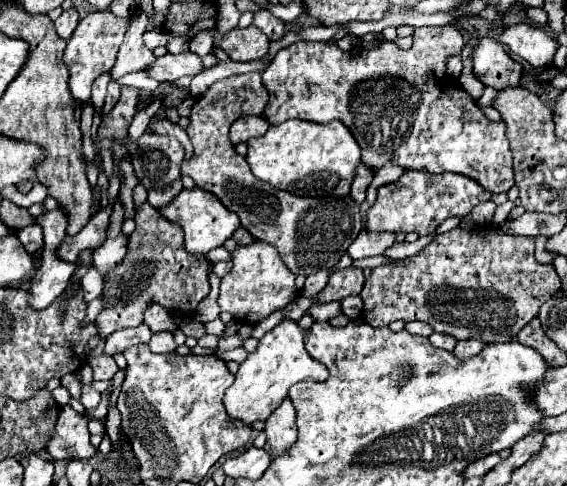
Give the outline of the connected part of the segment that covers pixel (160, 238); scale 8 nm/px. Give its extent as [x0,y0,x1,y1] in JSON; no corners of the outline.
[95,202,209,336]

